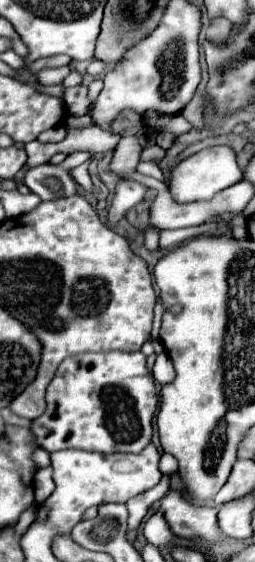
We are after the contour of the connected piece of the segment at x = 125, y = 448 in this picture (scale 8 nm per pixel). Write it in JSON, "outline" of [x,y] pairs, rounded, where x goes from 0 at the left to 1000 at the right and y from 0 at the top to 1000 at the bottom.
{"outline":[[[314,628],[235,646],[180,696],[188,728],[125,749],[125,770],[188,806],[329,799],[392,806],[549,806],[596,785],[596,738],[620,721],[612,685],[573,657],[573,635],[533,628]]]}

